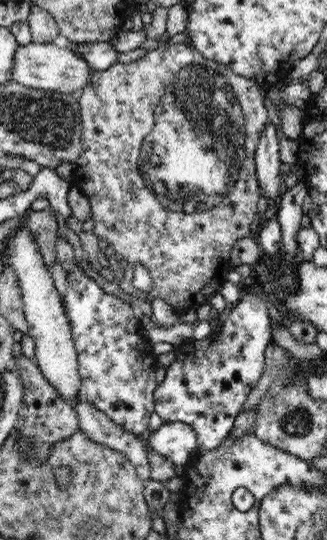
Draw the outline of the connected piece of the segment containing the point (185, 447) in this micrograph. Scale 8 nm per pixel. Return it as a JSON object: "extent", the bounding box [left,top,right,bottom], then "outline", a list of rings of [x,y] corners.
{"extent":[144,422,201,465],"outline":[[[164,422],[144,438],[149,450],[168,458],[176,465],[185,465],[195,450],[201,448],[194,428],[182,422]]]}

